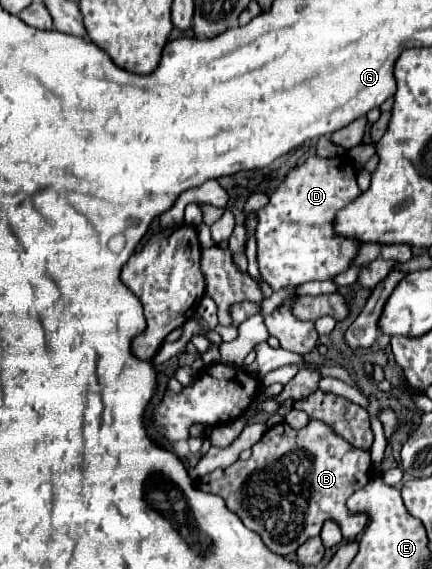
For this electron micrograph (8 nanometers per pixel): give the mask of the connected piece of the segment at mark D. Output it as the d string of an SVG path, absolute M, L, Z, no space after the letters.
M309 157L303 165L295 167L289 171L289 175L281 181L281 185L271 193L271 199L267 207L257 211L257 261L259 261L259 271L261 279L269 283L269 287L275 291L285 285L301 285L307 281L325 281L333 279L335 275L347 271L351 263L355 261L361 243L355 239L341 239L337 233L333 233L333 219L337 217L337 211L347 207L357 195L363 191L357 185L357 173L351 163L341 165L341 157Z

